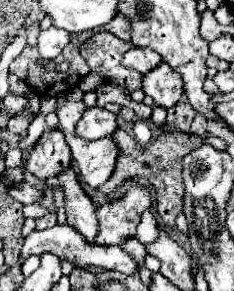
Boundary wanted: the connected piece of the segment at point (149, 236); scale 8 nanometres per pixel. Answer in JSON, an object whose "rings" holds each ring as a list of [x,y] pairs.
{"rings":[[[150,208],[142,214],[142,222],[138,226],[136,238],[140,240],[140,244],[152,244],[154,240],[158,240],[158,222]]]}

